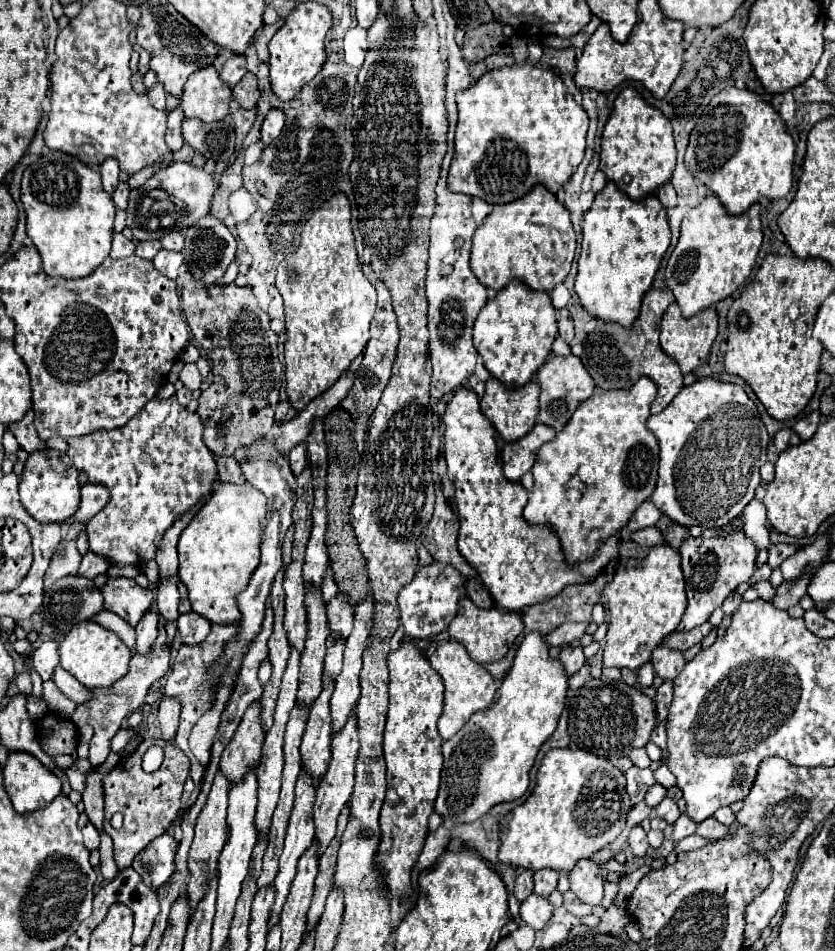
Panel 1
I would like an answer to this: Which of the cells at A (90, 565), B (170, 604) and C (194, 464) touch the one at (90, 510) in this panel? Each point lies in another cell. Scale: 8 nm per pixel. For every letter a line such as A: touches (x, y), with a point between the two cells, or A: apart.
A: apart
B: apart
C: touches (108, 499)

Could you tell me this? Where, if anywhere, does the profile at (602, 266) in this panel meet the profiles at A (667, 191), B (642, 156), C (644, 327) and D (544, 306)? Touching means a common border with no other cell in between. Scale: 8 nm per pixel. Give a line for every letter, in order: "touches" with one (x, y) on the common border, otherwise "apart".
A: touches (660, 201)
B: touches (626, 193)
C: touches (634, 321)
D: apart

